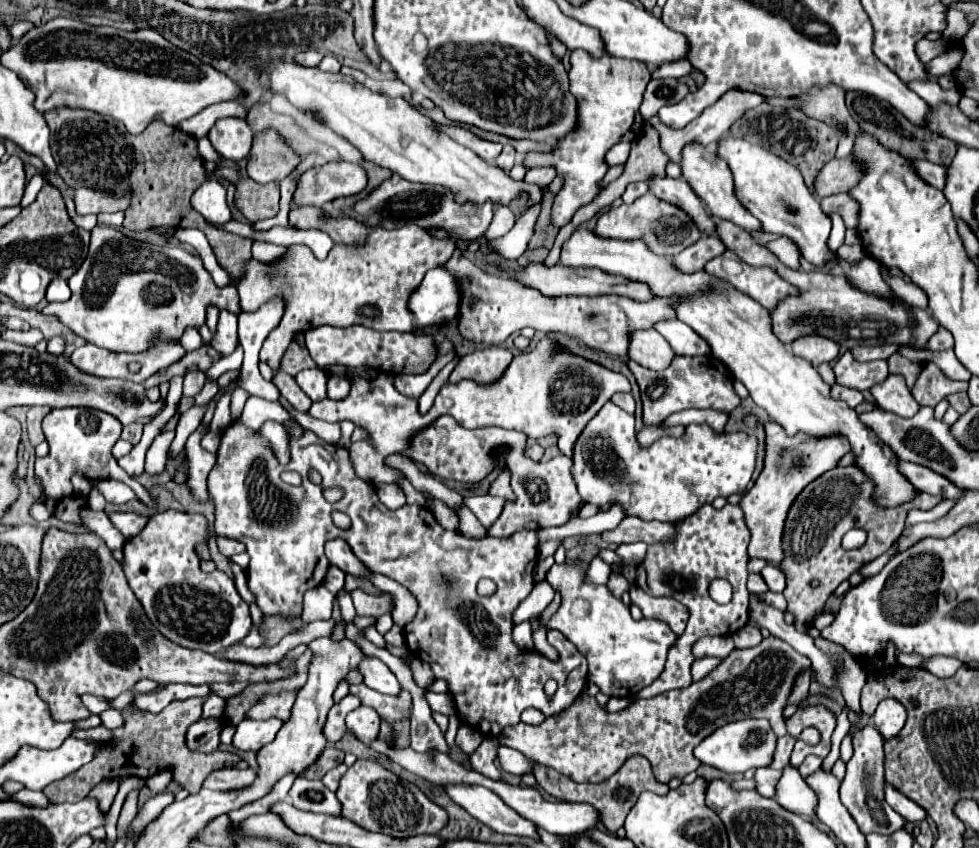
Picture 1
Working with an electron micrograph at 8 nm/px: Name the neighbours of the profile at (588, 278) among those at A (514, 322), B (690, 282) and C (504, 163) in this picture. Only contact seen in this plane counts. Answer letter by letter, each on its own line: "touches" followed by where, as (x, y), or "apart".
A: touches (582, 295)
B: touches (611, 274)
C: apart

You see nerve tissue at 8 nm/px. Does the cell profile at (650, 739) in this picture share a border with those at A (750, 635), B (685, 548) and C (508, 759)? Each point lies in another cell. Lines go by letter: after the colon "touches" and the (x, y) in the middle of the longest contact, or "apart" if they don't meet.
A: touches (750, 647)
B: touches (663, 693)
C: touches (518, 751)

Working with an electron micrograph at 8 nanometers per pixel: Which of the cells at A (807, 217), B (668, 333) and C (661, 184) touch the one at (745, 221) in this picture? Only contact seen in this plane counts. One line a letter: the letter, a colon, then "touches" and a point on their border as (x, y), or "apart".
A: touches (734, 190)
B: apart
C: touches (698, 198)

